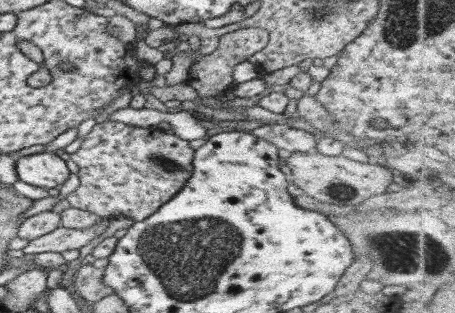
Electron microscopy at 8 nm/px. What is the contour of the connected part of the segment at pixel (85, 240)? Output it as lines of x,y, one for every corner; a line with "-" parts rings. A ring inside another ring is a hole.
109,218
98,220
97,224
86,229
70,229
60,226
58,229
42,235
33,241
30,241
27,247
24,247
24,254
36,255
38,253
55,252
62,254
64,251
80,250
91,241
98,240
104,235
108,227

